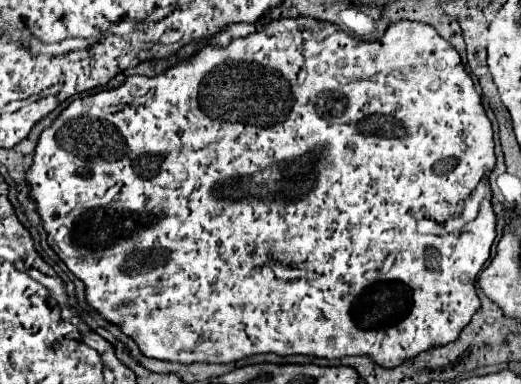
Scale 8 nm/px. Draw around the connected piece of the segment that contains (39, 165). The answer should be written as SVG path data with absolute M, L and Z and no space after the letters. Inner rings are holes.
M281 18L269 22L263 32L235 38L227 48L205 46L195 58L169 68L165 74L153 78L129 76L125 84L115 90L103 90L73 100L41 134L35 148L35 160L27 170L27 182L31 184L31 196L37 202L39 216L51 240L61 226L67 228L65 250L55 248L55 252L67 268L83 280L89 304L99 310L105 320L119 324L121 330L139 344L145 356L191 364L233 362L265 352L275 352L279 356L307 354L325 358L369 354L377 364L393 368L433 344L453 342L479 308L475 278L495 240L495 216L489 202L479 208L477 220L469 222L465 230L455 230L447 236L419 234L417 220L427 216L443 222L447 216L455 216L461 210L461 200L493 166L493 130L481 106L481 96L477 94L471 76L463 70L457 50L445 42L435 28L421 22L401 20L391 24L381 40L365 42L349 36L331 22ZM303 64L309 78L297 86L295 76ZM261 176L263 196L253 196L261 188ZM393 250L399 250L395 262L391 270L383 274L383 260Z

